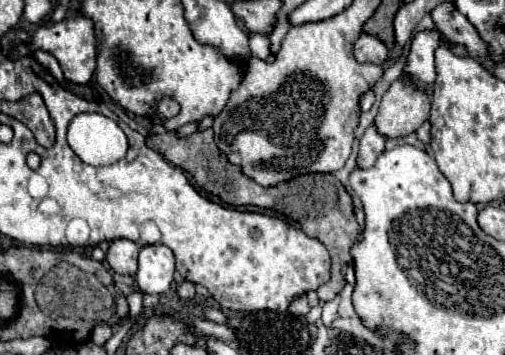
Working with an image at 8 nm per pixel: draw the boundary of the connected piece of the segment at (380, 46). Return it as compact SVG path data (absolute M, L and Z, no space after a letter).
M362 34L354 44L354 56L362 64L382 64L388 58L388 48L382 40Z

